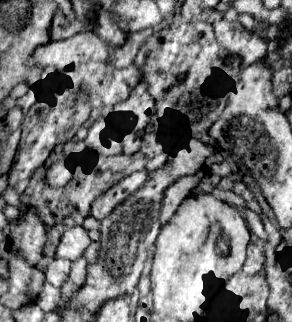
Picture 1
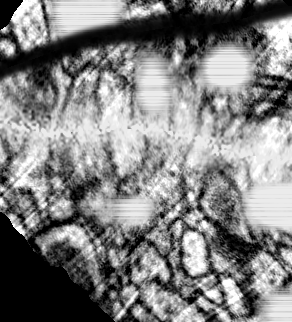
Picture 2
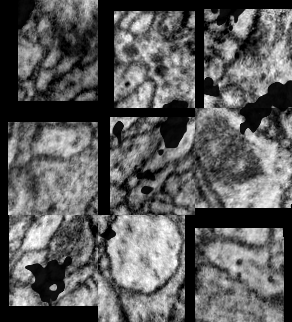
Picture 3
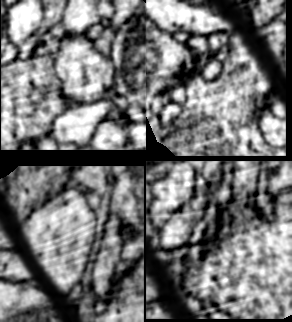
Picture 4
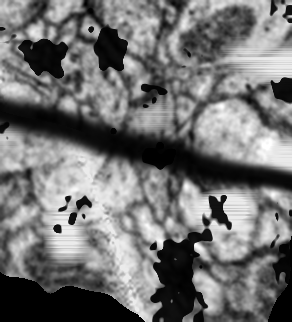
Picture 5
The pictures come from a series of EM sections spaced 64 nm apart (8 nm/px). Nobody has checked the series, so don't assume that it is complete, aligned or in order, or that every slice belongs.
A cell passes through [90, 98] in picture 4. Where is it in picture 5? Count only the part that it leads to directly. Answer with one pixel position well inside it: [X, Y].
[117, 193]

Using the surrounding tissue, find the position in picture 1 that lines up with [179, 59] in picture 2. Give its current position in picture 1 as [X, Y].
[201, 125]

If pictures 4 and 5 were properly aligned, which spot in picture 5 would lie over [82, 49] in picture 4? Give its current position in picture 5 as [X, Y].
[132, 214]

